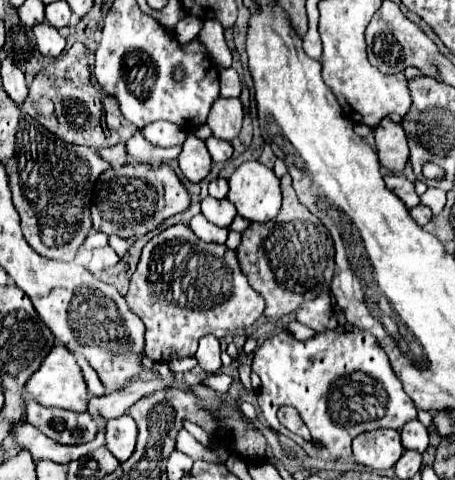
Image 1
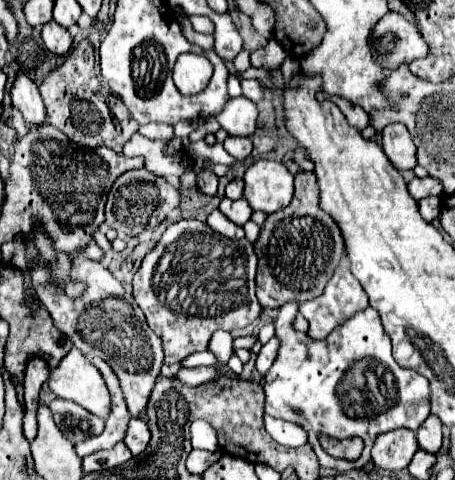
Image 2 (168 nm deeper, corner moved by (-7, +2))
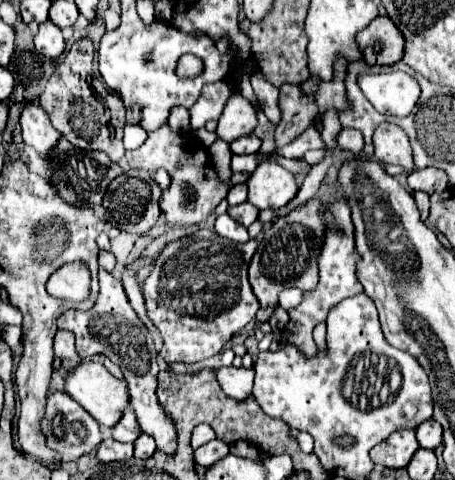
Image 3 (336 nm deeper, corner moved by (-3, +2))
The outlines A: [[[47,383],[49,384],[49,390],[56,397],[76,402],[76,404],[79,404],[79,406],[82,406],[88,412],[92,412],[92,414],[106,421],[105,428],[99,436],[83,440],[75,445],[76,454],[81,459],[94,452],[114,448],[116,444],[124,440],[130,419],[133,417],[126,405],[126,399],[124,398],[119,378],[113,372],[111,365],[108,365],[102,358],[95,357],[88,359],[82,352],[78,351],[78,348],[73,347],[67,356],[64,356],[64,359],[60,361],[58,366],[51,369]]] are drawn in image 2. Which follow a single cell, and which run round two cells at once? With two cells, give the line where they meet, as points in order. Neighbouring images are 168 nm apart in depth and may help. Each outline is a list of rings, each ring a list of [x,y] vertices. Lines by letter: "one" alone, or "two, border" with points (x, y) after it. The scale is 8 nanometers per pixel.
A: two, border (91, 359), (101, 373), (110, 394), (110, 412), (106, 420)

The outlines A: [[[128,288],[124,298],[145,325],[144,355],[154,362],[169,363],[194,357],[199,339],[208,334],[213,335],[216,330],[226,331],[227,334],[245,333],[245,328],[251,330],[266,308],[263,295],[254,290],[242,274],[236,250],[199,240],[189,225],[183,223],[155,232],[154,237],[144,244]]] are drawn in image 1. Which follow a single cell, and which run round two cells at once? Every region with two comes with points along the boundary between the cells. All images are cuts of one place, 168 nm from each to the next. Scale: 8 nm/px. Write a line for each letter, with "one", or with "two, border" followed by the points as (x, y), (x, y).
A: one

